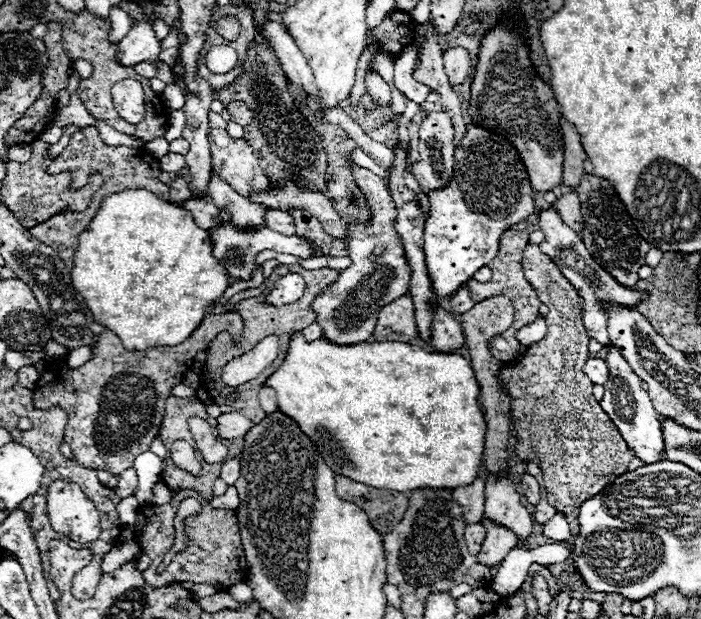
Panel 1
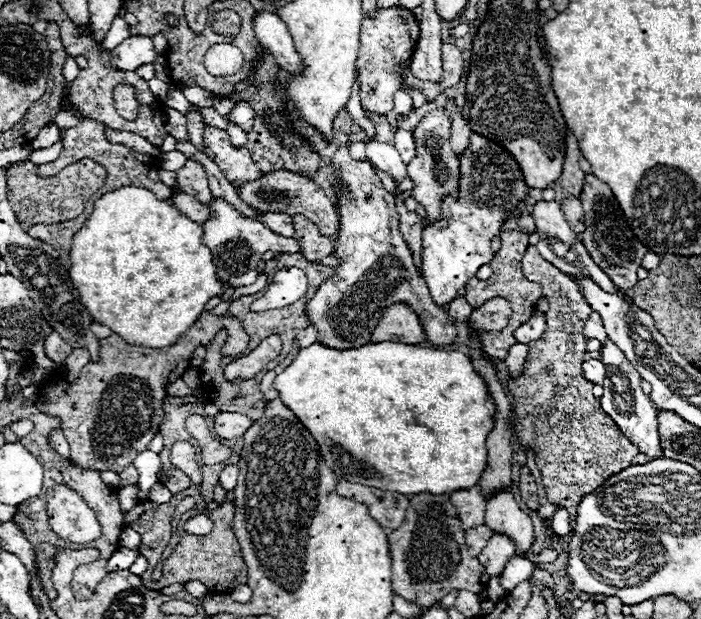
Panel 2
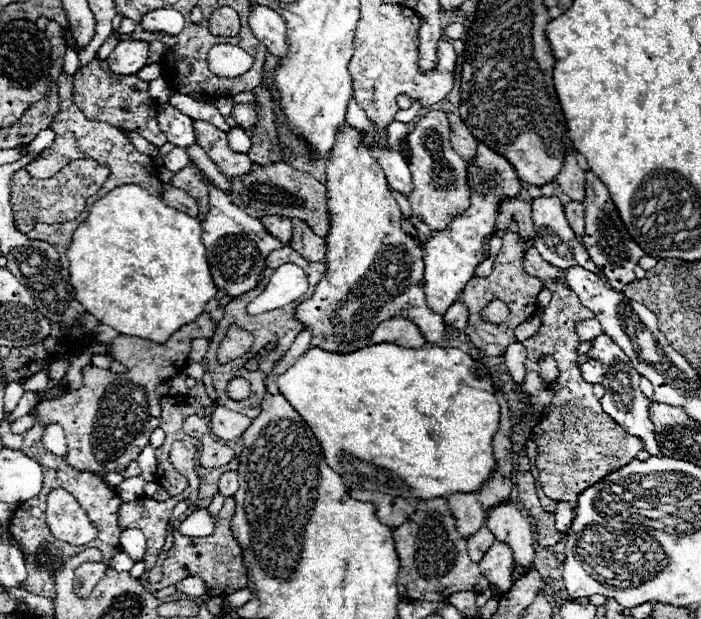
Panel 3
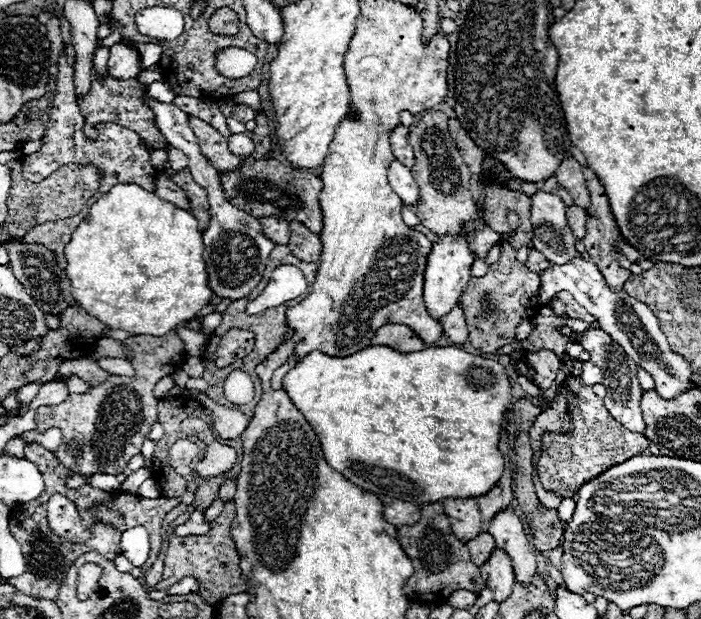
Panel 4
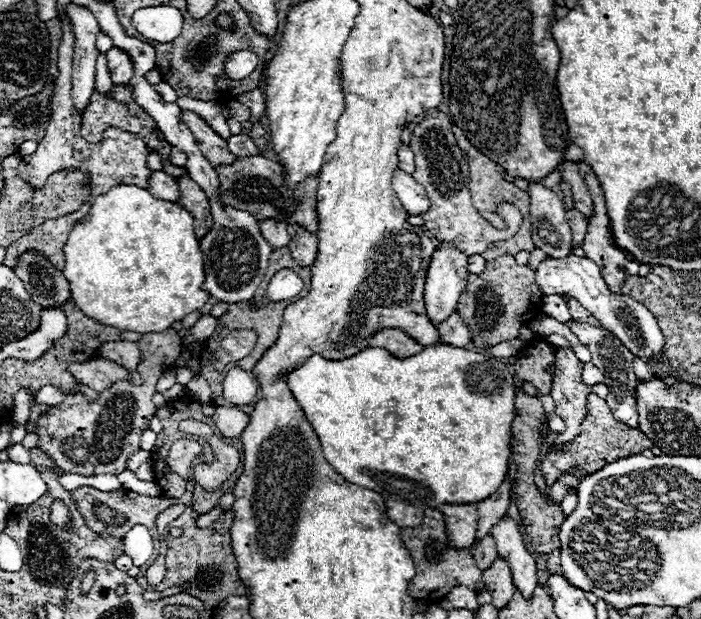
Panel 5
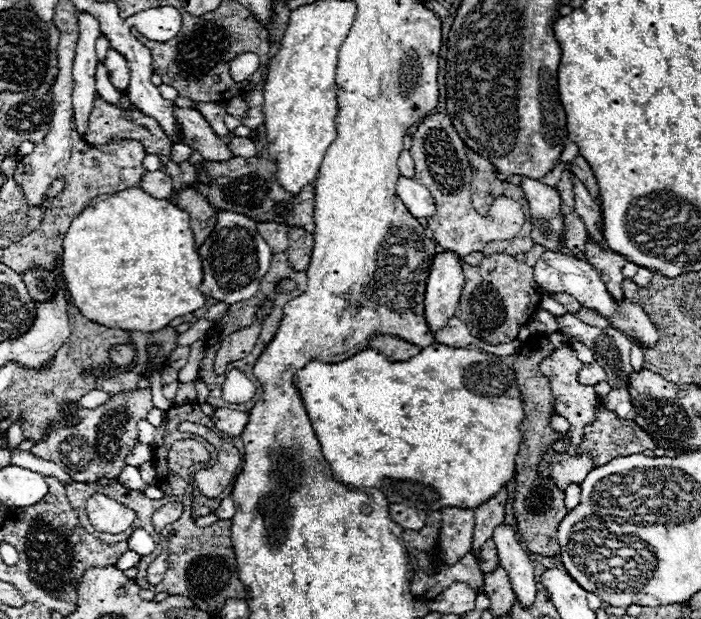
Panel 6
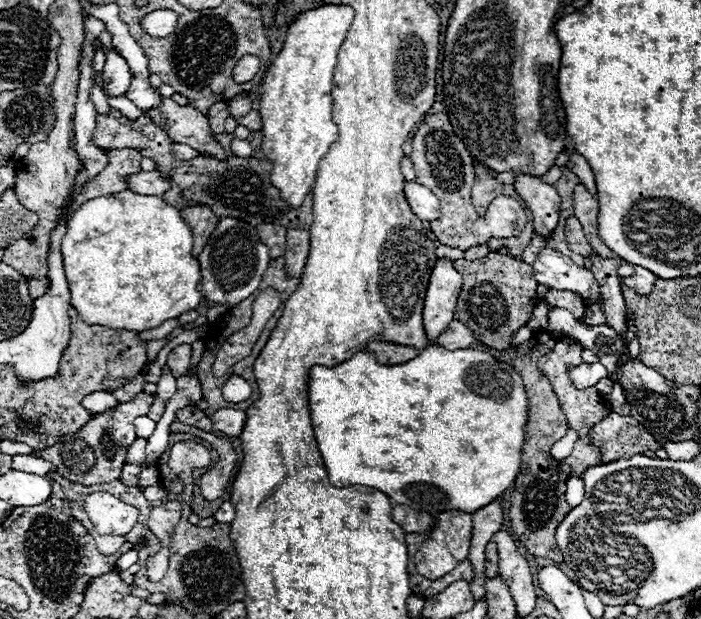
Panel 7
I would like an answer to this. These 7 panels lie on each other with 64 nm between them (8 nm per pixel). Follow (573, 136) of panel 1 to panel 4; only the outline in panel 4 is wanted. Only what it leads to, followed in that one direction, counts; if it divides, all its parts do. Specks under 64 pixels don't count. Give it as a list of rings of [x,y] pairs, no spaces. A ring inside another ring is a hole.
[[[566,158],[564,164],[558,168],[558,172],[554,176],[556,176],[558,184],[572,196],[574,204],[588,208],[590,198],[588,198],[586,180],[584,180],[584,174],[582,174],[582,166],[574,158]]]

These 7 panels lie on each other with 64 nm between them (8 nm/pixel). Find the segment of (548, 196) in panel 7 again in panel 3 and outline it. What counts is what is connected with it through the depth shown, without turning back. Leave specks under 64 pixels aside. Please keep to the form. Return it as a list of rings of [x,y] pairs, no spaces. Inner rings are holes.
[[[546,196],[534,198],[534,200],[532,200],[532,220],[534,220],[534,228],[536,228],[534,248],[538,248],[538,252],[540,252],[540,256],[542,256],[544,260],[548,260],[550,264],[554,264],[554,266],[560,268],[560,270],[568,270],[568,268],[572,268],[572,266],[582,266],[582,268],[594,272],[596,276],[600,276],[600,278],[606,282],[604,274],[594,266],[592,258],[590,258],[588,252],[586,252],[586,248],[578,242],[576,234],[574,234],[572,228],[568,226],[568,220],[566,220],[566,216],[564,216],[564,206],[562,206],[562,202],[560,202],[556,196],[550,196],[550,198],[546,198]]]

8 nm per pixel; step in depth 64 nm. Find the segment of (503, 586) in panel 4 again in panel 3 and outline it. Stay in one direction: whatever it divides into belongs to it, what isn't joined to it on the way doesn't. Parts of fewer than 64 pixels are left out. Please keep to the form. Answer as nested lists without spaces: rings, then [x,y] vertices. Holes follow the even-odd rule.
[[[494,540],[494,544],[486,550],[478,566],[490,584],[500,588],[500,594],[506,594],[512,586],[512,548],[506,542]]]

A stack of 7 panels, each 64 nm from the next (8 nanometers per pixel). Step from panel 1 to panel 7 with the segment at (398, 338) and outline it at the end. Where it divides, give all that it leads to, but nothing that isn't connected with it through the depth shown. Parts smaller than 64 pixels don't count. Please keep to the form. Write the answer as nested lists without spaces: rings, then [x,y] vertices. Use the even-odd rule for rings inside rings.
[[[370,342],[368,344],[370,352],[376,352],[378,362],[382,364],[402,364],[418,356],[418,350],[412,346],[402,346],[394,342]]]

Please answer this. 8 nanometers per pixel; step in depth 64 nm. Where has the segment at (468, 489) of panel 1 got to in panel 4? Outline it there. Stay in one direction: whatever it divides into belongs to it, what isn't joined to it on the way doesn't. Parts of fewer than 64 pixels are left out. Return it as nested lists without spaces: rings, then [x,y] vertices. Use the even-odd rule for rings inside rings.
[[[446,498],[444,508],[446,508],[446,516],[450,516],[454,534],[460,540],[468,542],[474,536],[478,536],[482,526],[482,516],[476,498]]]

